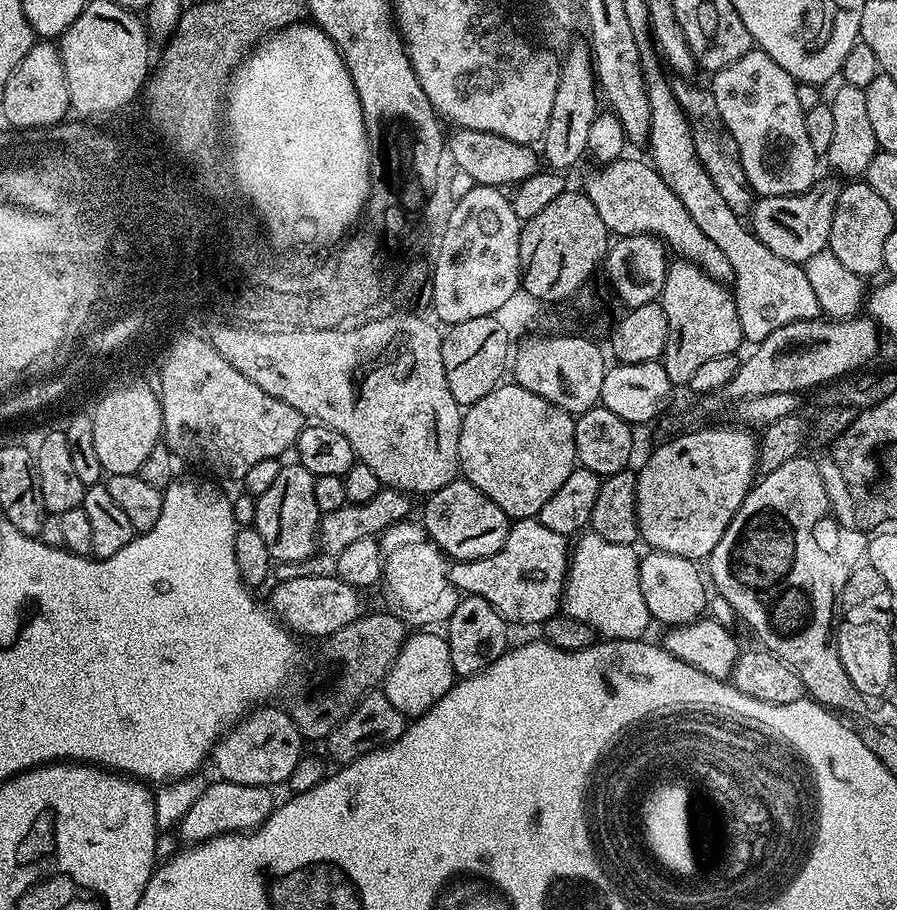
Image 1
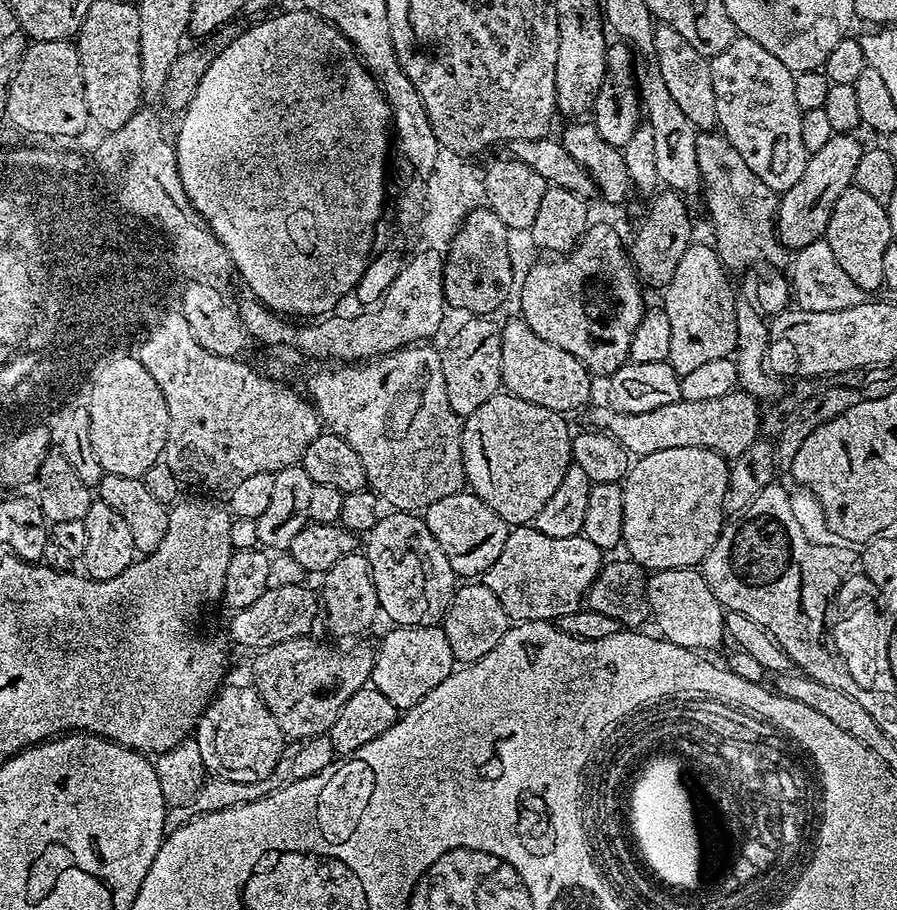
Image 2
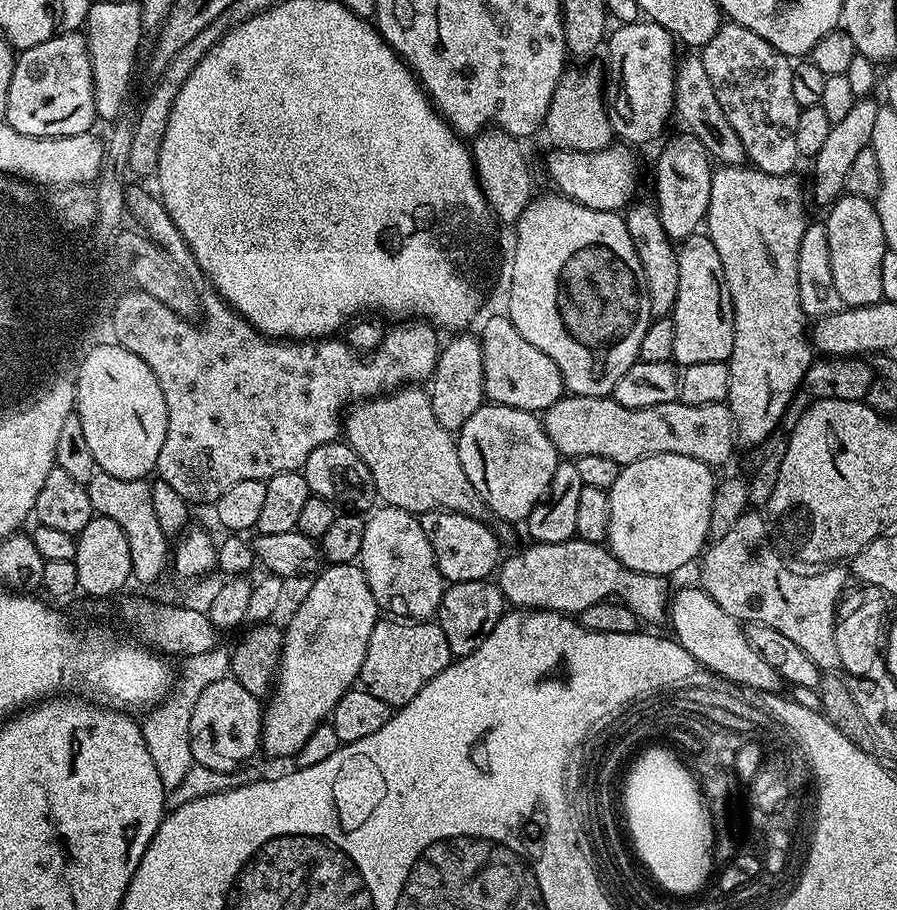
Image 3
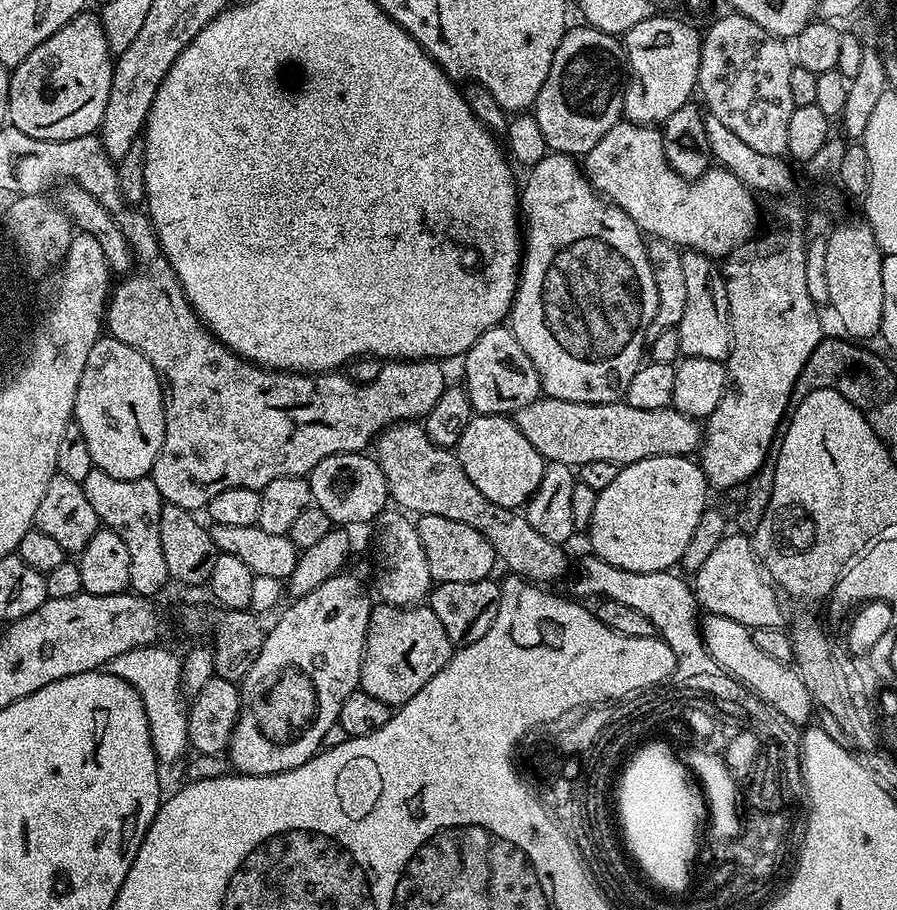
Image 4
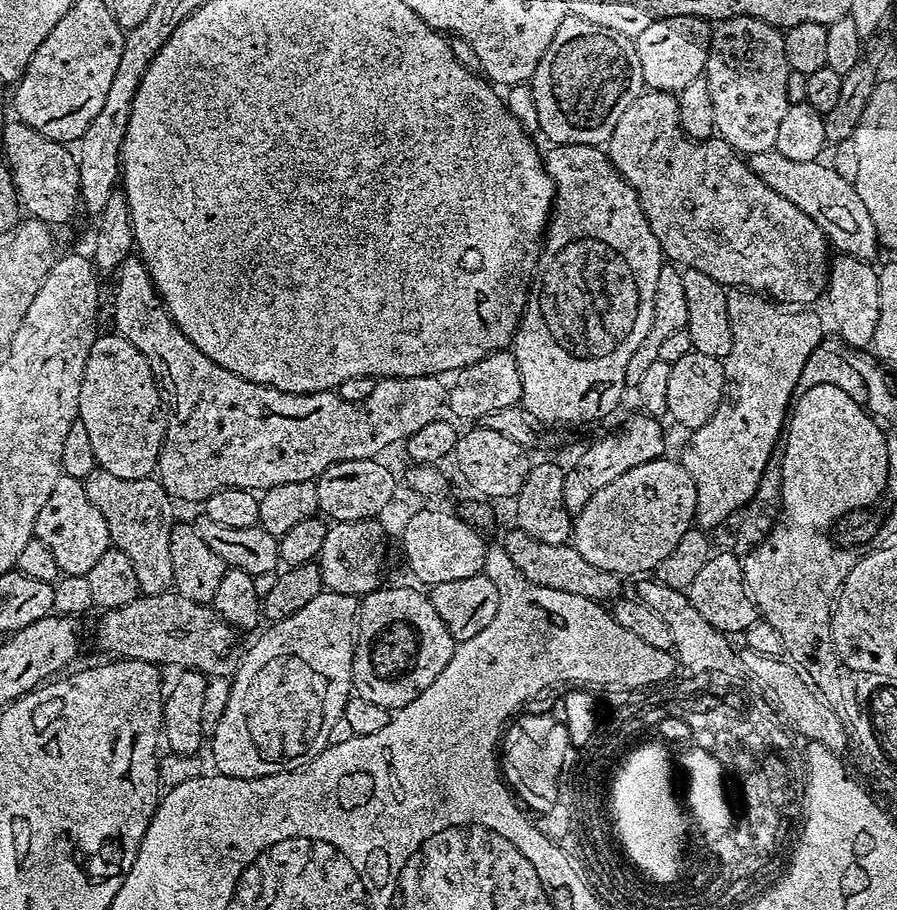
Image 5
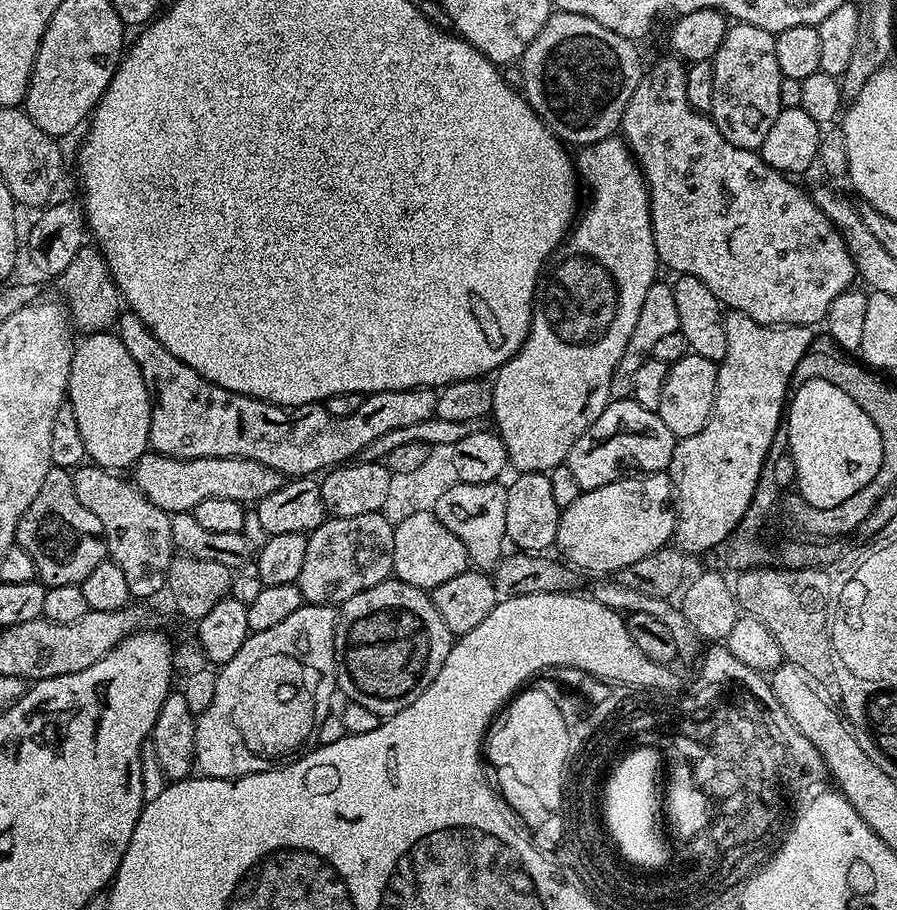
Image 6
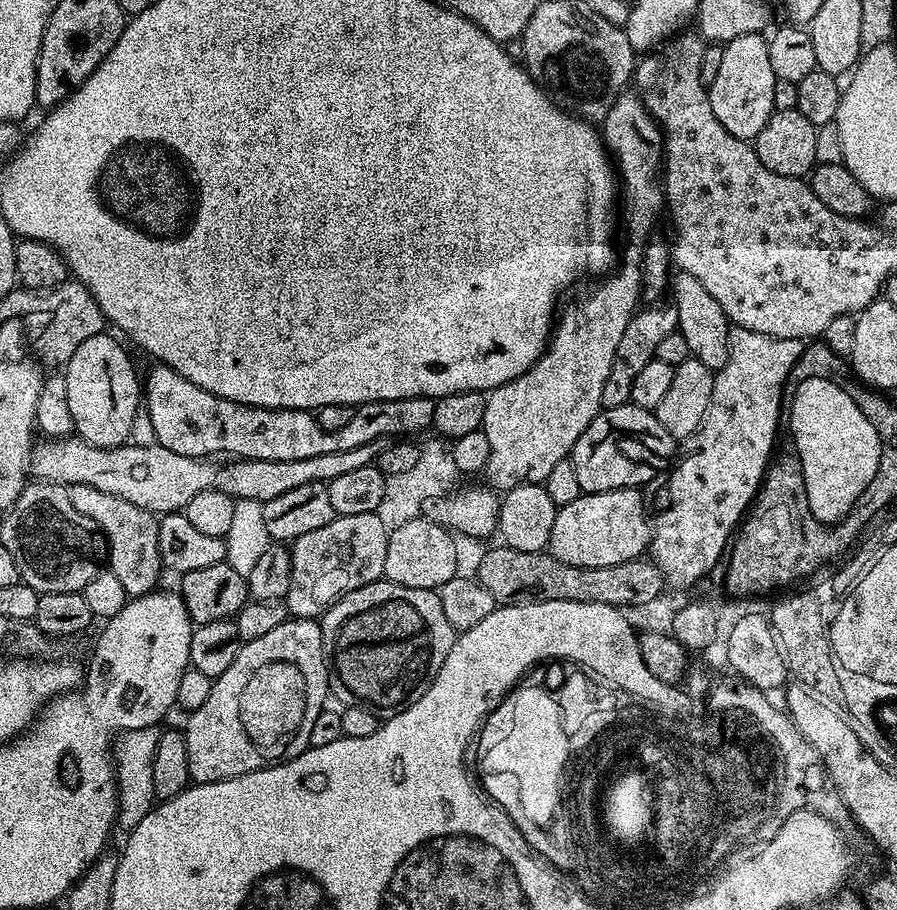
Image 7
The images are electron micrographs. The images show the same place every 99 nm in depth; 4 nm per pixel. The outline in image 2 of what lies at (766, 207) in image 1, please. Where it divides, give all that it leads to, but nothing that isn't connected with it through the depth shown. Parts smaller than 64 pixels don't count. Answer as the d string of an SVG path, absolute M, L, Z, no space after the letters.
M837 132L832 135L830 142L826 142L826 146L822 146L822 150L809 155L806 170L802 170L802 178L798 178L798 182L794 182L794 186L790 186L790 190L786 190L779 197L776 209L776 231L785 249L797 250L808 246L827 233L834 202L838 202L838 198L842 198L844 191L853 187L854 170L858 167L858 158L862 158L864 153L865 145L860 144L858 137L859 135L851 132Z

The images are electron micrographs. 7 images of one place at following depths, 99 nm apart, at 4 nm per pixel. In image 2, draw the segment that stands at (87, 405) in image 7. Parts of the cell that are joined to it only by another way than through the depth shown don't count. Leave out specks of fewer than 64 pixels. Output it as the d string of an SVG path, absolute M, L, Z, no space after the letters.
M125 354L121 359L100 365L96 371L96 384L91 393L91 409L88 413L90 442L94 442L94 454L98 454L98 462L102 462L105 473L138 480L161 459L169 432L169 411L166 410L166 402L157 382L150 378L146 366L142 366L135 355Z

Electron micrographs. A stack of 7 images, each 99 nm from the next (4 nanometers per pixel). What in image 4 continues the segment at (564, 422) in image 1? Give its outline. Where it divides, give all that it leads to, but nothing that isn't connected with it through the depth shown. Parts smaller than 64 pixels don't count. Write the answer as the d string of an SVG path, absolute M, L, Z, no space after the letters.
M473 415L454 451L462 470L466 470L466 478L482 490L485 498L503 508L516 510L527 504L538 482L542 482L545 458L507 415Z

